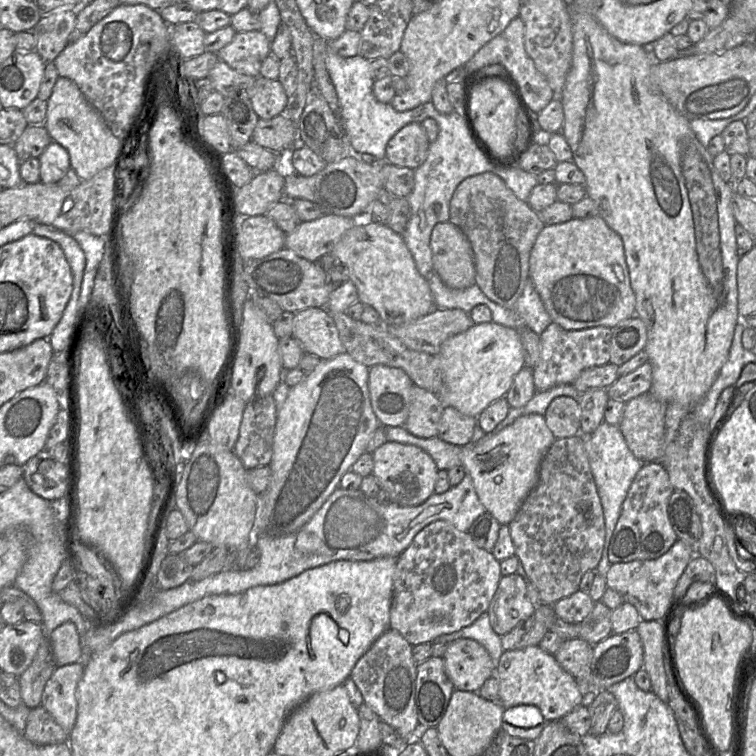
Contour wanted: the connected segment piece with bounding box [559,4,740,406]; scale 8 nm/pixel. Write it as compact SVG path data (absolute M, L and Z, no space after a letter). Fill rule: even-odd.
M574 4L572 8L570 10L573 35L572 62L562 94L559 96L564 114L564 123L559 133L563 135L572 151L572 161L586 178L584 184L586 196L598 205L600 216L622 238L630 284L636 297L635 315L642 319L647 328L647 343L644 351L652 366L652 385L648 393L665 403L694 406L708 393L728 360L738 323L737 268L740 258L737 253L735 233L737 222L732 210L734 184L721 179L713 164L714 157L697 139L691 129L690 121L677 112L651 83L651 66L653 62L659 61L650 57L643 46L627 44L612 37L591 14L576 9Z

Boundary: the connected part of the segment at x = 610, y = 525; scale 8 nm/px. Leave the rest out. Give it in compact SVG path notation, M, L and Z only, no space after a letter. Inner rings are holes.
M603 421L592 434L583 436L584 447L601 501L605 522L604 547L600 562L595 570L595 574L606 577L611 566L611 563L608 560L608 550L611 538L621 515L623 502L627 497L635 476L642 468L642 462L638 460L628 448L619 426Z

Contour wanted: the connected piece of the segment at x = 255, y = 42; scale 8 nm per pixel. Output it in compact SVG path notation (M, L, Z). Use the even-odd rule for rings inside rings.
M258 30L236 32L229 44L216 52L219 60L224 61L238 73L258 77L261 64L271 51L271 43Z

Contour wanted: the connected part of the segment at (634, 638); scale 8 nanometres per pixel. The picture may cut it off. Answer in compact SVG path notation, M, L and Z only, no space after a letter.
M636 630L611 634L593 646L587 689L606 690L643 668L643 645Z

